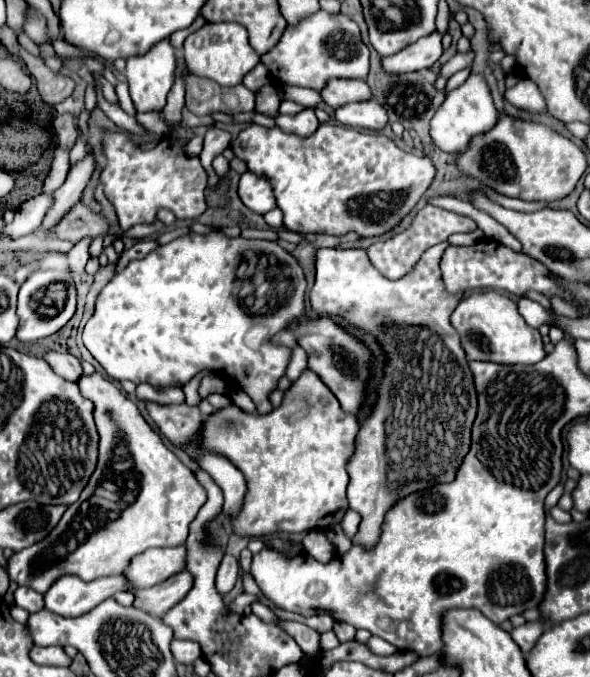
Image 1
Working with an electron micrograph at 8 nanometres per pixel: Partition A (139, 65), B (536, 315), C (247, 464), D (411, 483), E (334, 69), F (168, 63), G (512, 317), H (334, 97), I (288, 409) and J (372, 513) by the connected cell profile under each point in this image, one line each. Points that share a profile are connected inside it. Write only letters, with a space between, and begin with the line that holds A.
A F
B
C I
D J
E
G
H

